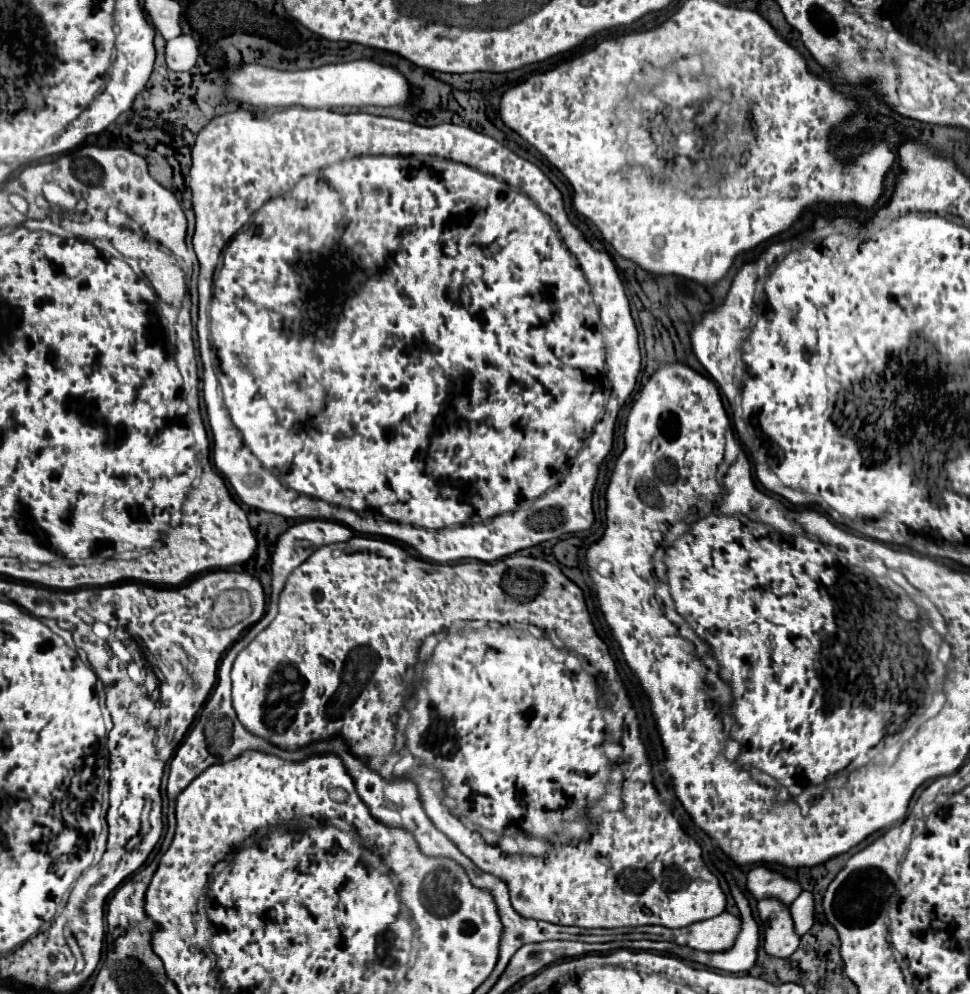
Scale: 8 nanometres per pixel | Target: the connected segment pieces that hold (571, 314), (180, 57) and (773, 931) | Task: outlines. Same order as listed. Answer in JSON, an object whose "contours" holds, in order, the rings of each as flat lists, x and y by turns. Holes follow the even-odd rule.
{"contours":[[[240,108,236,112,228,112,224,116,212,118,198,132,196,142,192,146,192,168,188,174,188,188,192,190,192,210,196,218,192,248,200,262,200,280,198,280,200,320,196,324,196,330,200,336,198,348,200,348,200,358,204,364,204,402,206,402,206,412,208,412,208,424,214,436,214,464,218,472,230,482,230,488,240,498,240,502,244,502,246,506,258,508,258,510,286,516,286,518,344,520,344,510,340,510,338,506,350,508,354,512,374,510,386,516,388,520,372,518,372,516,360,518,356,514,356,532,392,538,412,548,416,546,414,548,416,552,420,552,424,558,434,560,438,564,466,560,466,558,480,560,480,562,494,562,494,560,512,556,524,548,536,546,540,542,560,538,560,534,572,534,572,532,588,530,592,526,594,522,592,492,594,492,596,478,598,478,598,466,612,448,612,432,614,432,616,414,622,408,624,400,634,390,636,376,640,372,642,356,640,356,640,346,638,346,638,330,630,316,630,304,628,304,624,286,618,278,618,272,610,256,606,252,594,250,580,236,580,230,568,222,560,190,544,176,544,172,536,164,516,156,506,146,500,146,500,142,496,142,494,138,472,130,472,128,458,126,458,124,420,126,420,124,386,118,386,116,374,116,374,114,364,114,364,112,340,114,340,112,332,112,324,108,322,110,306,110,306,108,276,110,276,112,270,112,268,118,254,118,250,110],[362,154,396,154,396,156,362,156],[222,250,224,250,222,266,216,268],[524,500,534,500,534,502,526,510,516,510]],[[178,36,166,42,166,64,174,72,190,70,198,54,198,42,192,36]],[[760,900,756,908,764,928,764,952,774,958,788,958,800,944,800,938,792,928,788,906,778,900]]]}

